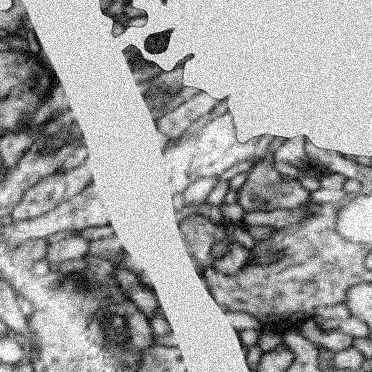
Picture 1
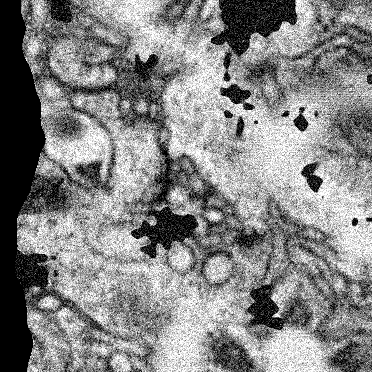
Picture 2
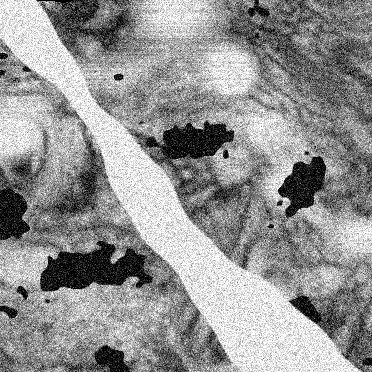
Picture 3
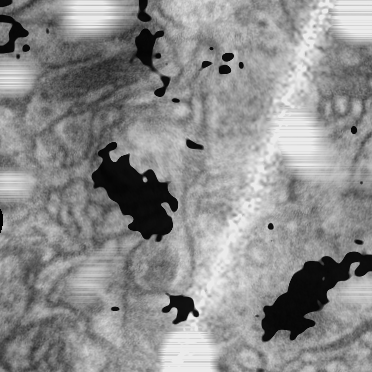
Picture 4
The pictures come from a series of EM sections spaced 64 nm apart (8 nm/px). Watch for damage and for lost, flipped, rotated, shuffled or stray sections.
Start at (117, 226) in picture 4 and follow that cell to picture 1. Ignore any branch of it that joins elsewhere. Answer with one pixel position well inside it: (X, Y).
(73, 249)

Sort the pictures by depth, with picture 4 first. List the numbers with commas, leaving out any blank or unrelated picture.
4, 2, 3, 1

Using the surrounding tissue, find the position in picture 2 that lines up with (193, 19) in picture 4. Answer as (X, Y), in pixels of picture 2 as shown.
(285, 51)

